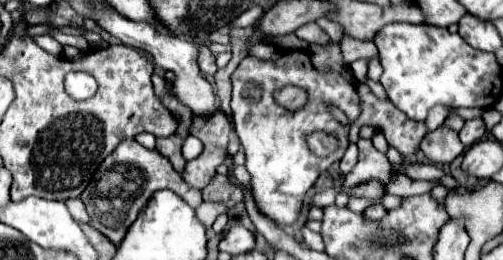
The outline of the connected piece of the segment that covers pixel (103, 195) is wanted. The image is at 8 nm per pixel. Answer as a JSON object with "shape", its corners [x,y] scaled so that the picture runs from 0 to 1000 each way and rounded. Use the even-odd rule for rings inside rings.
{"shape":[[[249,538],[225,577],[225,592],[217,592],[197,631],[177,715],[165,731],[161,769],[177,815],[181,869],[193,877],[201,900],[209,900],[225,938],[237,938],[249,915],[252,877],[264,862],[264,846],[280,815],[280,800],[292,785],[292,769],[312,731],[324,731],[324,723],[336,723],[352,754],[368,762],[368,777],[380,800],[392,800],[404,777],[400,738],[380,723],[328,600],[320,600],[312,577],[292,577],[268,538]]]}

